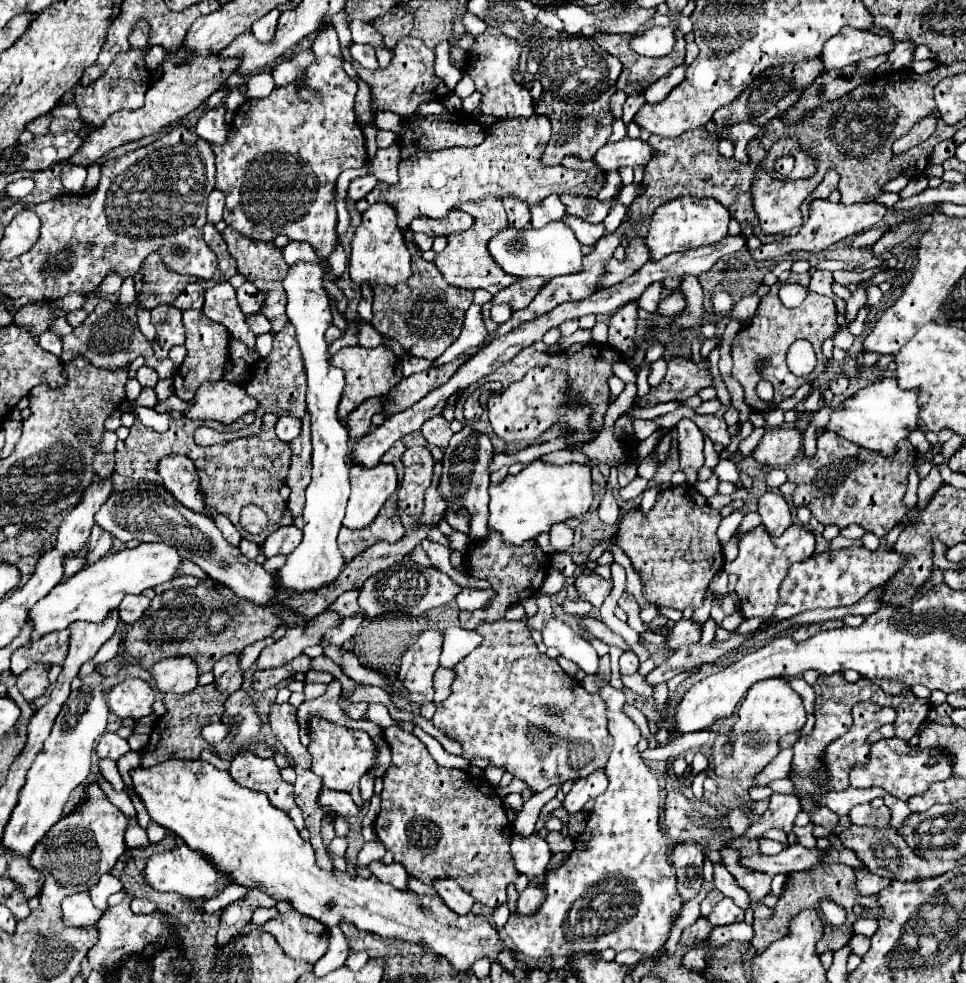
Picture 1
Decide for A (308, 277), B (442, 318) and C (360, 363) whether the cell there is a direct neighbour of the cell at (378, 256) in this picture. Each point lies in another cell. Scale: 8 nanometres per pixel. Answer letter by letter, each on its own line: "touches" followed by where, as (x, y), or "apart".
A: apart
B: touches (410, 262)
C: apart

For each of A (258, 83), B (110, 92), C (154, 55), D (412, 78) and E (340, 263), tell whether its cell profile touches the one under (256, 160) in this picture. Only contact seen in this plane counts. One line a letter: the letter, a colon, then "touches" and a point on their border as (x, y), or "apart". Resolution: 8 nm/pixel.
A: touches (261, 97)
B: apart
C: apart
D: touches (341, 54)
E: touches (332, 253)

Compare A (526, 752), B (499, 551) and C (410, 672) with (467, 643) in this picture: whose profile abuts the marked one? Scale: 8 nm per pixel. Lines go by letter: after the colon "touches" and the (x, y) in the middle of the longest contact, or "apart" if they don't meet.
A: touches (473, 650)
B: touches (465, 628)
C: touches (441, 648)

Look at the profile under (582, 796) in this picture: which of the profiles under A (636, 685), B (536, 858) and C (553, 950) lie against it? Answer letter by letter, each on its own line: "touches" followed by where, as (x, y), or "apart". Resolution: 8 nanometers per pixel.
A: apart
B: apart
C: touches (607, 786)

